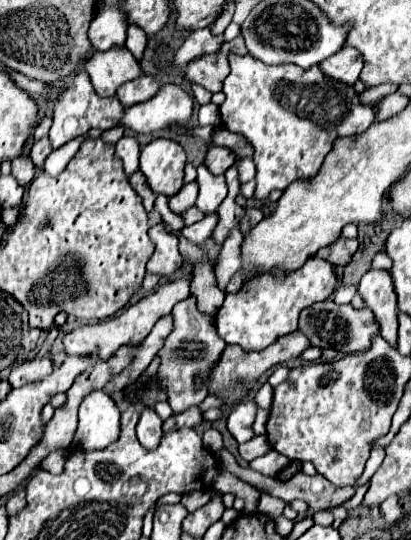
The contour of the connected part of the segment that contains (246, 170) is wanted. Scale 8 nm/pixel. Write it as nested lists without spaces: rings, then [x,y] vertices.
[[[242,159],[238,169],[240,169],[240,183],[254,179],[254,161],[252,159]]]

